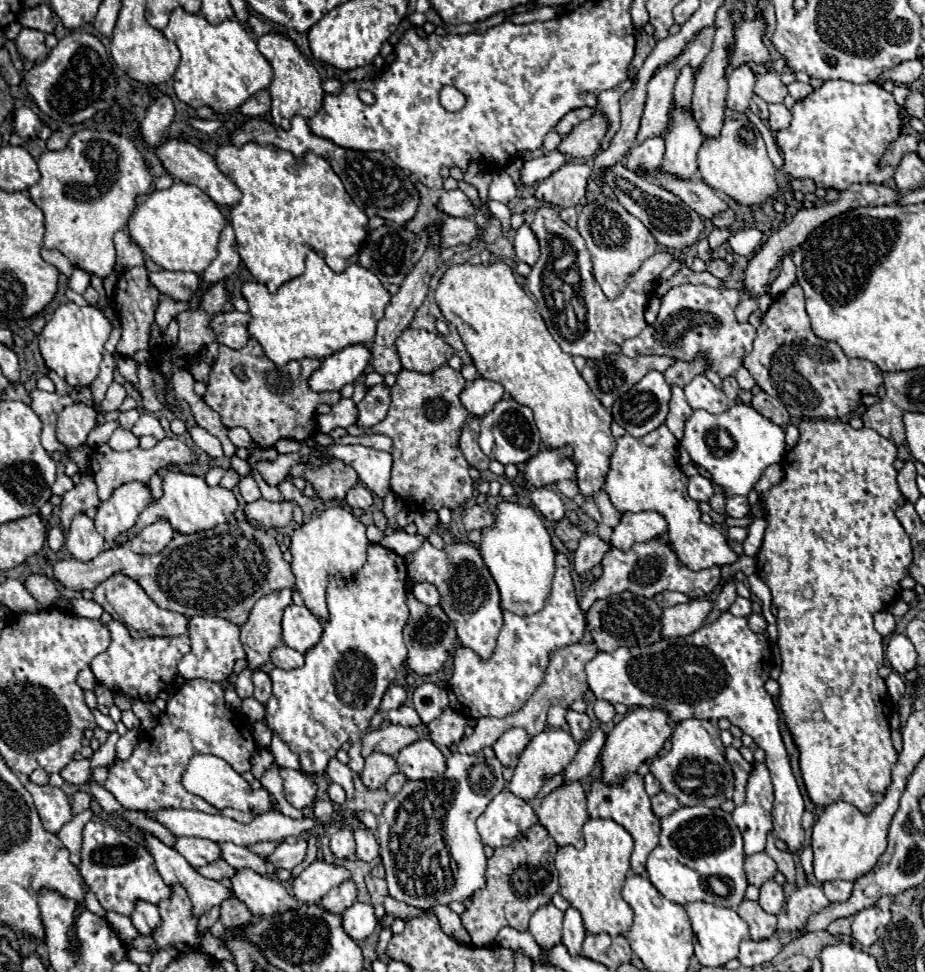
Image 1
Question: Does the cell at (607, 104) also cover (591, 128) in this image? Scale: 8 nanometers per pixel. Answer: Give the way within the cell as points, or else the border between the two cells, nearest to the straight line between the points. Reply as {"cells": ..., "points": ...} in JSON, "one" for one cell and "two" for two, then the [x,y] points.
{"cells":"two","points":[[595,111],[606,115],[610,121],[610,128],[601,142],[601,149]]}

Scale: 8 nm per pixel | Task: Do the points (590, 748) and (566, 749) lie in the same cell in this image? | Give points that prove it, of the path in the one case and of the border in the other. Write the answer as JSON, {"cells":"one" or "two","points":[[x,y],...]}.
{"cells":"two","points":[[563,772],[564,769],[570,764],[570,761],[572,761],[572,759],[574,759],[574,757],[576,756],[576,753],[579,749],[579,744]]}

